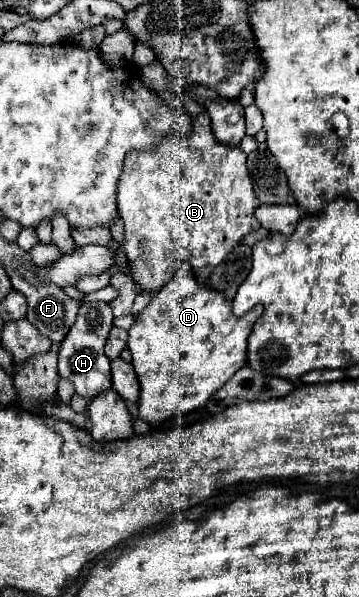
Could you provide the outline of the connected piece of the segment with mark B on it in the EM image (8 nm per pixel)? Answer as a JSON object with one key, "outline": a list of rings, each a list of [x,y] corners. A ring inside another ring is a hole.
{"outline":[[[206,116],[194,122],[190,136],[170,136],[162,146],[152,152],[128,152],[118,180],[116,196],[126,230],[124,252],[128,256],[128,274],[140,290],[150,294],[158,292],[174,276],[178,264],[182,262],[190,262],[196,280],[204,284],[210,278],[212,270],[226,258],[226,254],[248,232],[260,228],[254,216],[254,210],[260,202],[248,176],[246,154],[240,148],[220,144],[212,134]]]}

